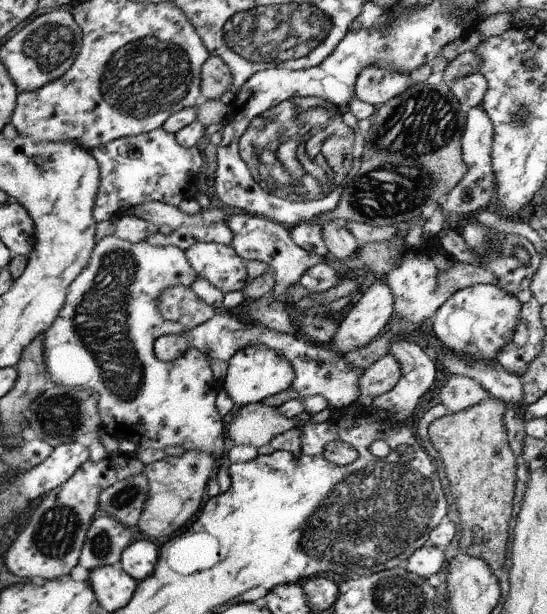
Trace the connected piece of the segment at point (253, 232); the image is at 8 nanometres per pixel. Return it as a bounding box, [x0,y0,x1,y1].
[225,211,337,302]

